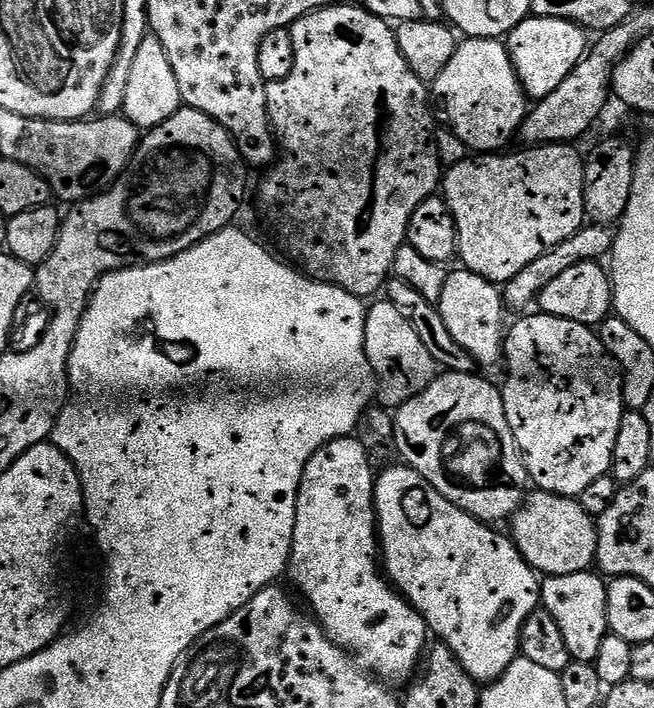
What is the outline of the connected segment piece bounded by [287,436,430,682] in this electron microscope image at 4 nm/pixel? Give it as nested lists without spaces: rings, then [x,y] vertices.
[[[343,436],[337,440],[332,440],[326,446],[318,449],[314,454],[314,458],[310,458],[310,462],[306,462],[306,470],[302,474],[302,482],[296,495],[296,521],[294,522],[292,553],[288,559],[287,575],[289,577],[292,576],[293,582],[300,587],[301,594],[308,599],[309,606],[307,605],[307,607],[310,609],[311,615],[315,617],[320,627],[324,629],[324,633],[339,648],[343,648],[345,652],[351,654],[363,667],[367,668],[373,676],[385,682],[408,679],[408,681],[411,681],[417,675],[418,669],[425,659],[426,649],[429,647],[428,640],[430,641],[430,633],[428,623],[420,617],[415,606],[409,600],[405,600],[392,587],[391,583],[381,575],[382,564],[378,559],[378,529],[376,527],[376,476],[374,475],[374,471],[372,472],[372,464],[374,465],[373,457],[369,456],[368,451],[362,446],[360,439],[353,438],[352,436]]]

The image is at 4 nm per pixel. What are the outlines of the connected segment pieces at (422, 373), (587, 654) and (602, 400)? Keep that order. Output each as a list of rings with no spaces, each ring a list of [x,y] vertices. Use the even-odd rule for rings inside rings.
[[[387,298],[376,302],[368,308],[366,318],[366,354],[376,375],[379,403],[395,410],[432,385],[438,375],[438,365],[430,350],[426,350],[426,342],[418,338],[418,330],[414,330],[409,316],[402,314]]]
[[[596,570],[547,577],[540,586],[540,599],[542,608],[548,611],[557,622],[571,659],[595,664],[598,658],[598,650],[602,646],[602,638],[606,638],[610,634],[608,631],[608,584],[605,577]]]
[[[524,314],[519,317],[520,320],[516,325],[509,327],[507,329],[505,338],[504,338],[504,355],[503,359],[508,360],[508,381],[505,384],[502,384],[502,391],[504,393],[504,405],[506,406],[506,422],[510,422],[510,430],[514,430],[514,438],[516,439],[516,444],[520,448],[520,453],[524,455],[524,465],[528,468],[528,479],[539,491],[542,492],[553,492],[559,496],[570,496],[573,498],[578,498],[582,494],[582,490],[586,490],[586,486],[590,486],[590,482],[595,482],[597,478],[602,478],[603,476],[609,475],[612,471],[612,459],[614,458],[614,442],[618,442],[618,426],[622,422],[622,418],[625,414],[624,406],[624,382],[620,374],[619,368],[616,367],[613,359],[609,356],[608,352],[604,348],[604,344],[600,341],[599,335],[589,325],[579,324],[574,322],[570,318],[558,318],[557,316],[545,316],[543,314],[535,314],[536,316],[528,316],[532,314]]]

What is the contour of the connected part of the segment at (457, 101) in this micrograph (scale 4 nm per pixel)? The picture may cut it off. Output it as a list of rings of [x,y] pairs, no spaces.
[[[500,38],[461,39],[446,70],[431,81],[430,99],[435,119],[458,134],[476,154],[496,154],[507,149],[530,111],[530,97],[520,82],[507,43]]]

